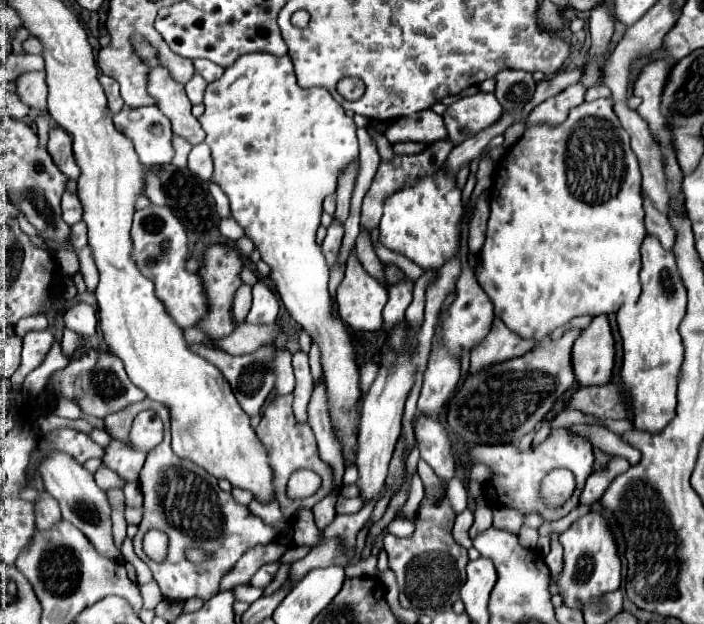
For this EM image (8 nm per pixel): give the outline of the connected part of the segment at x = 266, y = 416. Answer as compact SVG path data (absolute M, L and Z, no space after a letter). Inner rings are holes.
M293 393L289 395L283 395L283 397L275 397L263 411L261 415L261 421L255 429L259 441L263 443L265 451L267 451L267 459L269 459L269 467L273 469L273 491L275 491L275 497L277 501L281 503L281 509L285 511L287 515L287 521L289 517L295 517L293 513L299 511L301 507L303 509L313 509L315 503L319 503L323 497L327 497L335 485L333 485L333 469L331 465L327 465L321 457L319 457L319 451L317 451L317 443L315 443L315 435L309 427L309 423L299 423L293 415ZM293 469L317 469L317 473L323 477L323 485L321 489L309 497L309 499L303 499L303 501L289 501L287 495L285 495L285 487L287 487L287 479L289 475L293 473Z

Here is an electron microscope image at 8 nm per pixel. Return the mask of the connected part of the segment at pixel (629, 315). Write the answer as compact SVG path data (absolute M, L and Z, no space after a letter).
M647 235L641 245L643 293L633 307L617 311L617 325L623 339L621 379L629 389L633 425L639 431L657 433L673 417L677 407L677 375L683 363L679 323L687 307L687 291L679 277L675 255L661 247L659 239Z

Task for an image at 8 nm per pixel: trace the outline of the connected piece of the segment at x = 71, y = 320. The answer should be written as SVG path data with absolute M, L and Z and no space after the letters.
M75 303L75 305L71 305L71 307L65 311L63 319L65 319L65 325L67 325L69 329L77 331L77 333L83 335L83 337L93 335L95 329L97 329L97 313L95 313L95 309L93 309L91 305L87 305L87 303Z

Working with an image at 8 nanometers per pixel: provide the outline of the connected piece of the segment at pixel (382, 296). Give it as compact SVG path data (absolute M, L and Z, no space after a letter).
M355 247L349 255L347 261L347 271L345 271L345 279L341 281L341 285L337 287L337 315L341 317L341 321L345 325L349 325L355 331L379 331L383 325L383 317L381 311L387 303L387 291L383 289L383 285L371 277L363 267L357 257L355 257Z

